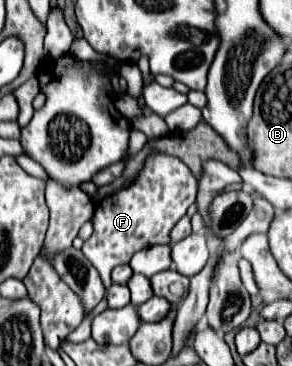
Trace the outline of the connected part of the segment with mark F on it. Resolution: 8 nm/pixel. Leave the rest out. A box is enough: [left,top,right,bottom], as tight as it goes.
[83,152,197,288]

